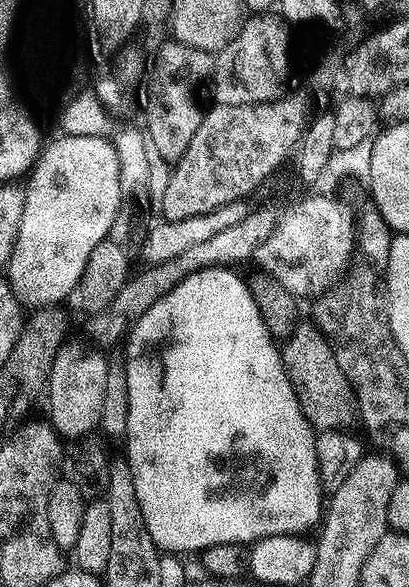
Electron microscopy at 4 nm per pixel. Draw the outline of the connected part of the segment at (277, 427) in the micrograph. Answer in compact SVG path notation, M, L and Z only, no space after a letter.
M212 267L199 273L191 273L191 277L179 281L179 285L171 289L171 293L159 297L159 301L155 301L155 305L151 305L151 309L147 309L143 317L131 324L131 330L123 343L129 398L127 429L123 440L126 455L124 458L133 474L135 497L139 497L139 509L143 509L147 533L151 533L157 548L165 553L200 553L211 545L224 543L252 545L258 539L276 535L301 537L307 533L304 531L309 531L312 527L314 530L323 518L323 488L315 453L317 431L309 424L299 405L299 397L281 360L280 346L275 342L275 337L267 329L267 325L263 325L263 317L251 297L248 282L244 278L240 279L235 272L236 270L228 267Z

